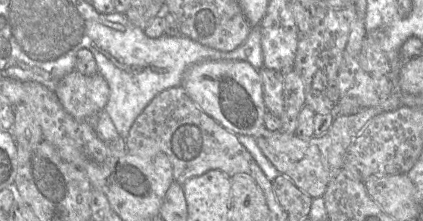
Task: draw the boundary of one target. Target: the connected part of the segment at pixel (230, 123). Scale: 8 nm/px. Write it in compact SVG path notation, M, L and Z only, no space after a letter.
M204 61L187 68L181 86L208 116L236 135L256 135L265 127L267 111L259 70L246 61Z

